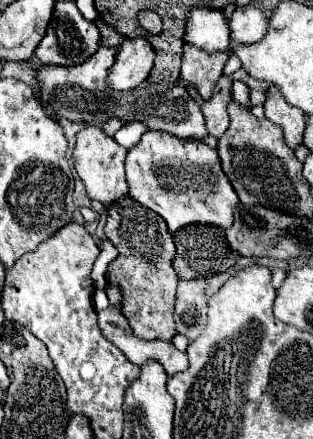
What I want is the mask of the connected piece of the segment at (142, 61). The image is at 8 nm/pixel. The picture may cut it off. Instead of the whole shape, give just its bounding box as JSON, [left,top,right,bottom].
[109,38,155,90]

